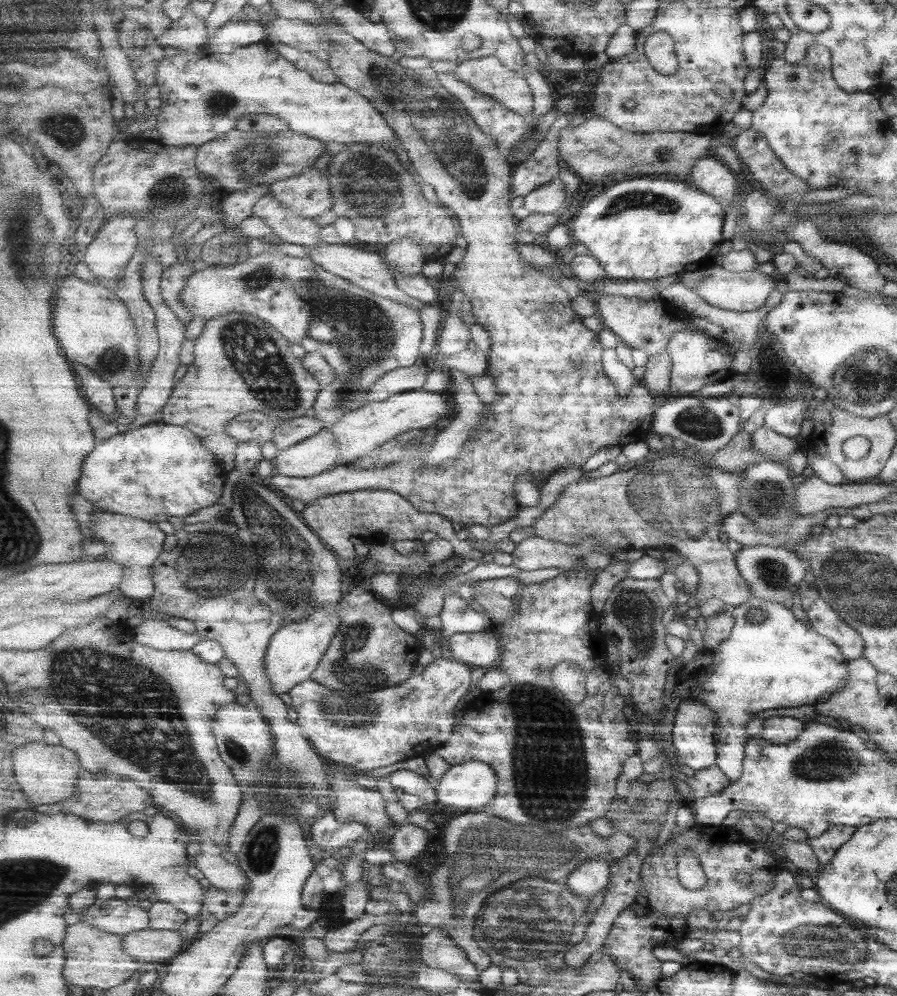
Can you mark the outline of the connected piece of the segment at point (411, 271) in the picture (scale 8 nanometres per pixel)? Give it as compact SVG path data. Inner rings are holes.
M410 238L396 240L388 244L382 254L386 262L405 276L417 276L422 274L423 267L431 259L426 256L422 244L417 244Z

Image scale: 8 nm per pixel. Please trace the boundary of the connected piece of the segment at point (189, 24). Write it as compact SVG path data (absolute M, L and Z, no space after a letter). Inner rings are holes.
M188 12L183 18L173 21L171 28L156 37L156 42L167 48L195 51L206 45L210 40L209 29L206 20L199 18L192 12Z

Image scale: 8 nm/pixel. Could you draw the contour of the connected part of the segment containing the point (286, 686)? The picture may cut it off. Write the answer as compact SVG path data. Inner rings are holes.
M340 605L334 614L325 610L316 610L310 618L291 622L281 627L271 639L270 647L266 652L266 673L271 681L271 688L277 696L290 692L306 680L311 679L325 652L334 639L335 633L340 630Z

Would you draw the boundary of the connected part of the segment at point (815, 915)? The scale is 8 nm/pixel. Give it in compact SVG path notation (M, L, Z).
M789 865L778 868L777 875L774 881L773 890L763 896L757 896L750 903L750 911L743 919L739 933L742 937L740 952L746 957L749 962L752 962L757 967L777 976L785 976L785 974L793 974L793 972L801 972L818 976L820 974L819 964L805 964L803 958L791 956L783 944L781 938L803 926L803 924L837 924L843 926L843 918L837 914L833 908L827 908L823 904L815 904L815 902L807 902L803 899L802 889L797 884L797 878L793 876L793 869Z

